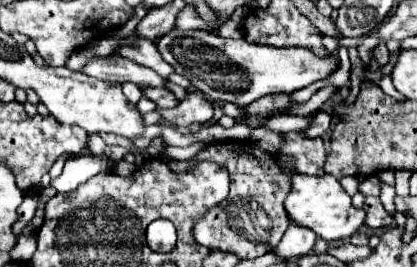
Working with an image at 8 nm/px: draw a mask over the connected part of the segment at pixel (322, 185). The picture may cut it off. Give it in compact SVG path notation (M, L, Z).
M283 156L281 158L285 170L289 170L293 176L291 180L291 192L285 200L285 208L289 212L289 218L301 226L307 226L311 230L319 230L319 236L323 240L343 240L343 238L351 238L353 234L357 234L363 224L365 224L365 210L363 208L355 208L351 202L351 196L343 190L343 186L339 184L337 178L333 178L331 174L321 174L321 176L309 176L309 174L297 174L293 172L293 158Z

